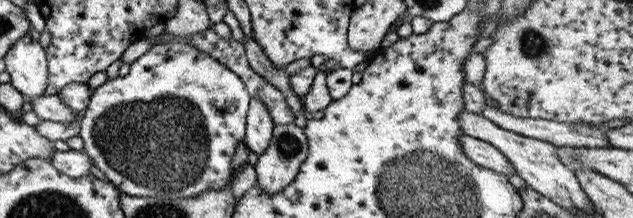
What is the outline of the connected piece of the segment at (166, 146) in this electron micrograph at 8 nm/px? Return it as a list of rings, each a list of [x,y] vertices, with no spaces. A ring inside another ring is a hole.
[[[157,44],[149,47],[144,55],[139,56],[129,65],[129,71],[124,76],[106,80],[95,90],[92,90],[87,106],[80,114],[79,138],[83,142],[83,152],[90,158],[107,180],[118,189],[119,194],[125,193],[137,197],[173,197],[189,198],[214,188],[221,188],[230,182],[231,159],[237,145],[244,138],[246,113],[250,94],[246,91],[242,80],[231,72],[224,64],[213,60],[213,57],[196,49],[191,44]]]

